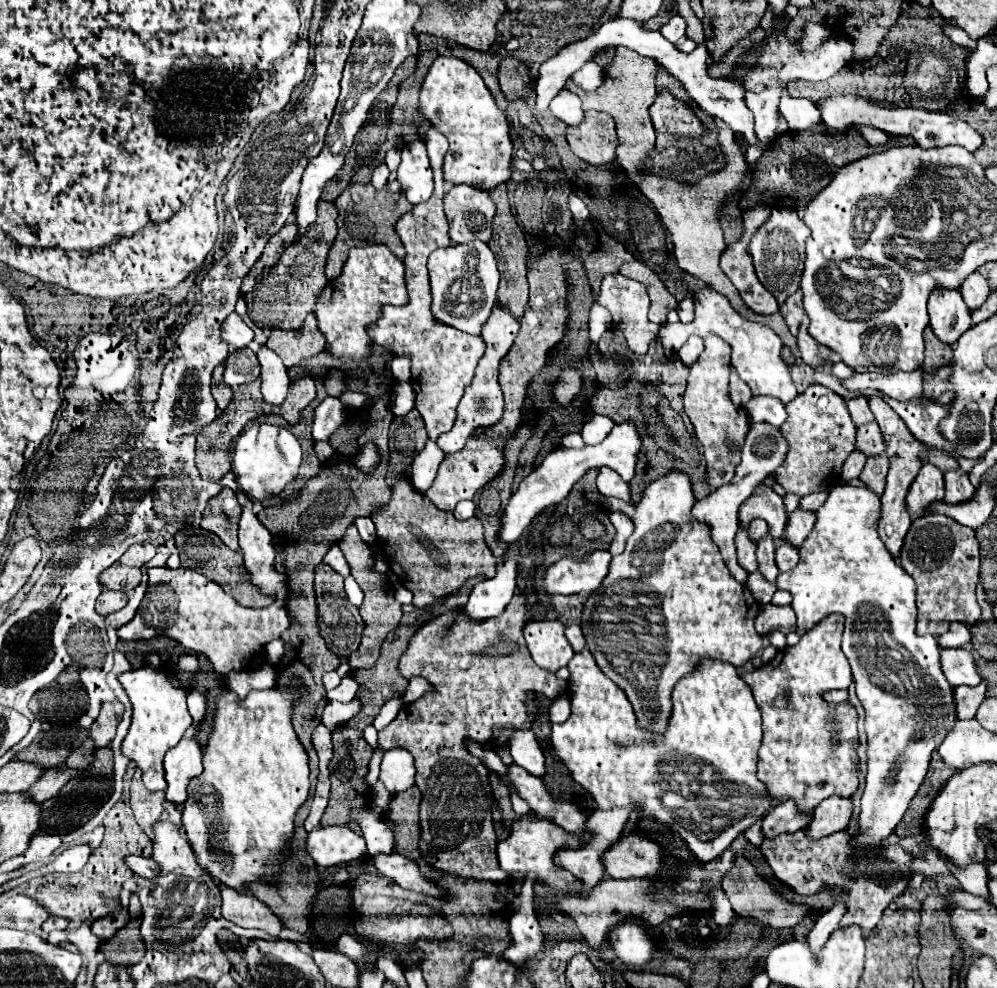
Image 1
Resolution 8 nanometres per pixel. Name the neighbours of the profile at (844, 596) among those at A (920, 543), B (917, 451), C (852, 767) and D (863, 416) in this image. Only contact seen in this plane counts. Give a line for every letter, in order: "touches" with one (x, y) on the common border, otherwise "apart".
A: touches (915, 601)
B: touches (878, 533)
C: touches (841, 640)
D: apart

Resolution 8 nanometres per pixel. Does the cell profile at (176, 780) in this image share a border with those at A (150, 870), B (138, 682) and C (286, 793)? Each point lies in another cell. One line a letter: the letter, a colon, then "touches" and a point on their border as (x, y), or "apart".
A: apart
B: touches (163, 760)
C: touches (193, 777)

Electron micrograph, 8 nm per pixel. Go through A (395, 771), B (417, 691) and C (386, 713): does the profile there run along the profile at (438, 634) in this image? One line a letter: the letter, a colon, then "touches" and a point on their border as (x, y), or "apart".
A: touches (409, 754)
B: touches (425, 693)
C: touches (393, 719)

